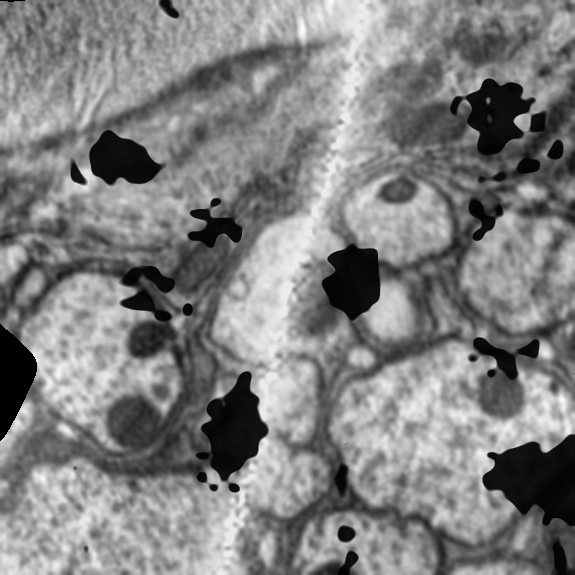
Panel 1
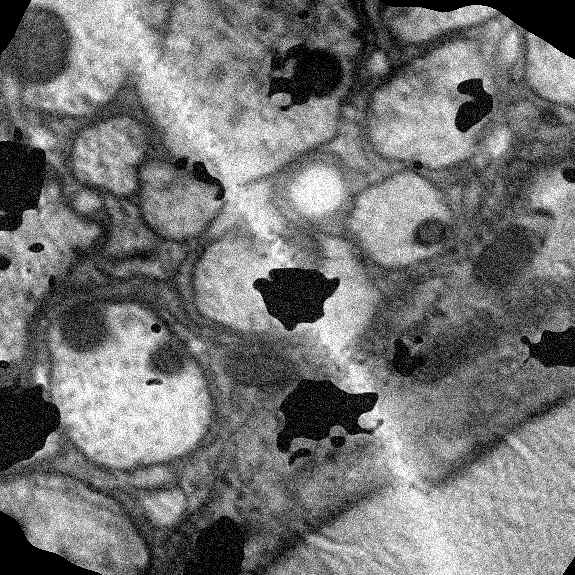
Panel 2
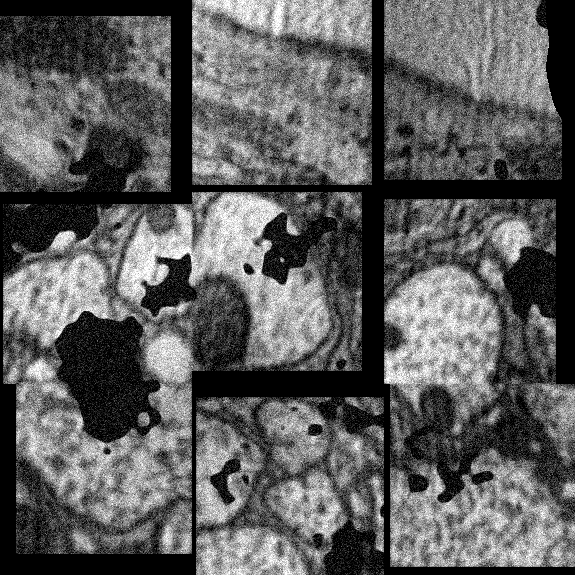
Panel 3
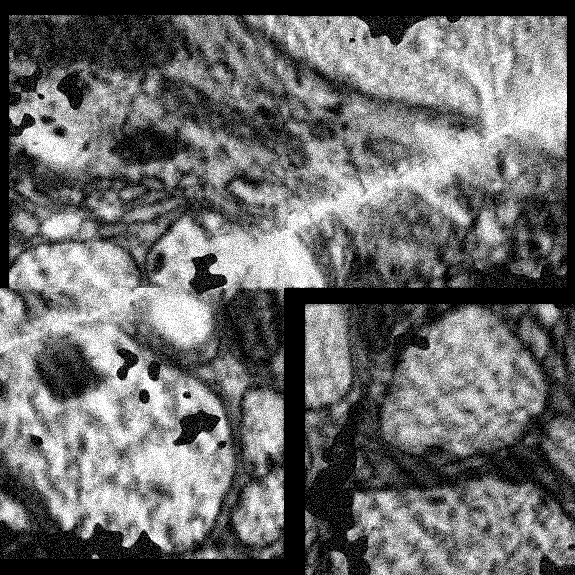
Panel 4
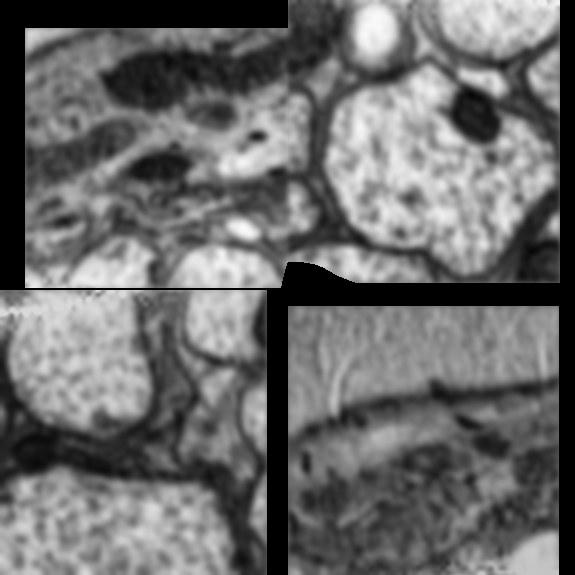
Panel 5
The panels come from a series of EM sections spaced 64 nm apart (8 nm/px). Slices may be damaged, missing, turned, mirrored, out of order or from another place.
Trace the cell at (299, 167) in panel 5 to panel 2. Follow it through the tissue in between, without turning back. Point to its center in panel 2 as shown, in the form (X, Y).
(175, 205)

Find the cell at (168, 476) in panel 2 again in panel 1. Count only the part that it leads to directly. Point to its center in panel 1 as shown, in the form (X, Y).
(27, 292)

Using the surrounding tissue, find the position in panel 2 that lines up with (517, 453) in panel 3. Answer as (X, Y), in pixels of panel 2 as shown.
(1, 374)

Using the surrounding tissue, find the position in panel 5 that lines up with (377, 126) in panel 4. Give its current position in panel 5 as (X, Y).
(428, 433)

